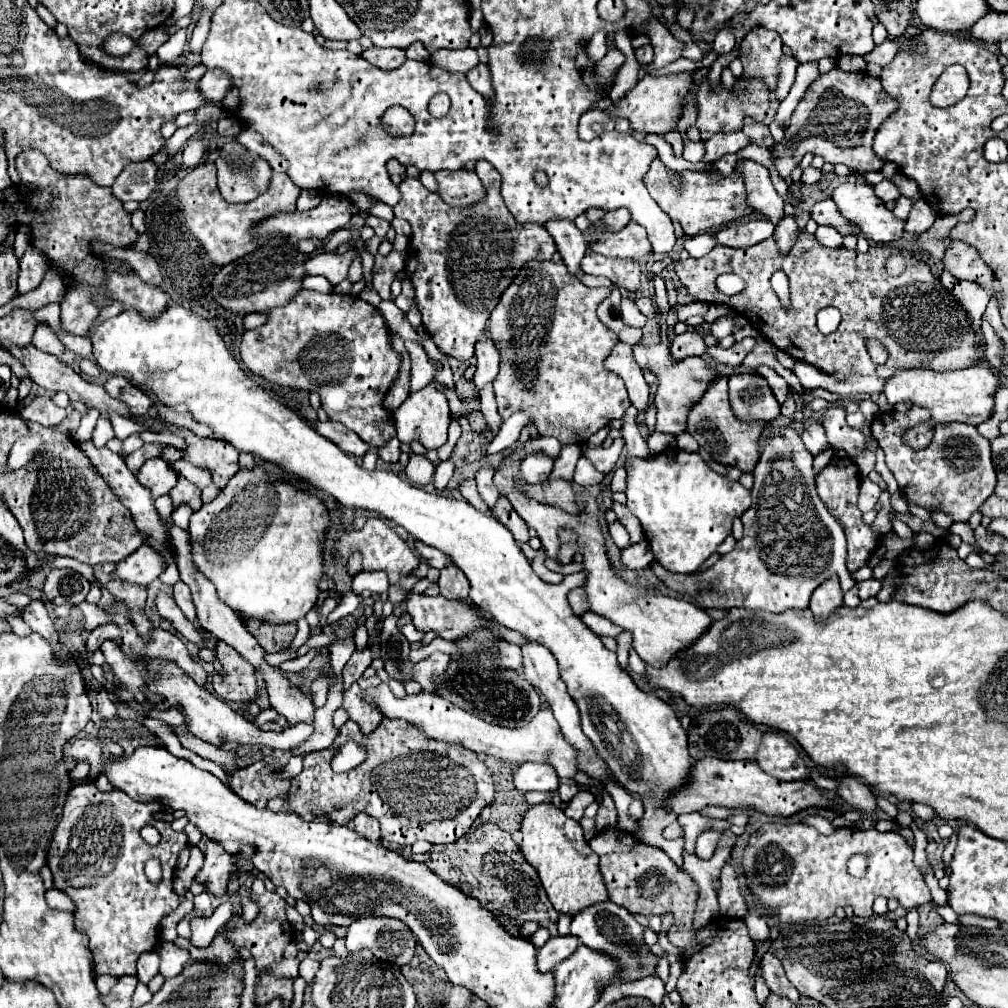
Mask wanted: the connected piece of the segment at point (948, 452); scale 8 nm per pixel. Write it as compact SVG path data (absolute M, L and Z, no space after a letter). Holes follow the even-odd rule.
M913 405L907 413L893 411L887 415L879 415L871 423L871 431L879 447L885 451L887 467L893 471L907 501L915 501L925 509L941 509L943 513L951 515L953 521L967 521L969 515L979 511L981 503L995 489L997 479L991 463L989 439L979 435L973 425L937 423L931 445L927 449L915 451L901 441L901 433L907 429L907 425L921 423L923 419L931 419L931 413L923 407ZM959 459L961 465L951 465L955 461L959 463Z

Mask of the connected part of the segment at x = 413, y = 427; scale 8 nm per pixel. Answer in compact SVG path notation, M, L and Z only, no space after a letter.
M433 383L423 387L417 393L411 393L405 403L395 411L397 437L401 443L411 445L419 441L427 449L439 449L447 441L447 425L449 425L449 403L441 391L435 389Z

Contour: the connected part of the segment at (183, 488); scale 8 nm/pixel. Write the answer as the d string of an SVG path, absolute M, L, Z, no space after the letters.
M179 479L179 483L177 483L177 487L173 487L171 489L171 499L173 499L173 505L177 507L179 503L187 503L187 505L191 505L191 509L193 511L197 511L197 509L201 509L201 489L199 487L195 487L193 483L189 483L187 479Z

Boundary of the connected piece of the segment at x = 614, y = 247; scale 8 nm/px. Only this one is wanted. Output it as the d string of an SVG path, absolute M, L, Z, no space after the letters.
M601 221L593 223L591 229L595 231L591 239L593 253L605 255L605 257L635 257L639 261L651 251L647 231L635 221L631 221L617 233L607 231Z

